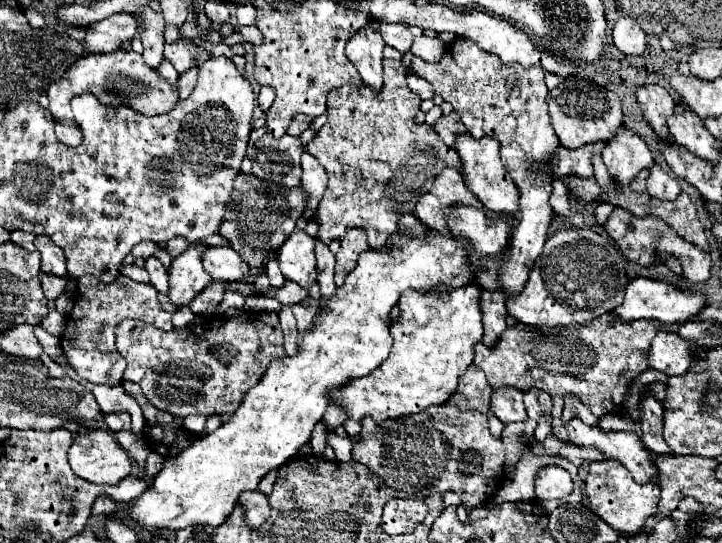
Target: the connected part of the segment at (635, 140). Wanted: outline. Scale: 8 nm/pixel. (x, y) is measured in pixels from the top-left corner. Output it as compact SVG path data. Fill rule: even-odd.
M622 126L620 132L606 142L602 158L610 176L622 184L632 182L640 170L654 164L646 142L626 126Z

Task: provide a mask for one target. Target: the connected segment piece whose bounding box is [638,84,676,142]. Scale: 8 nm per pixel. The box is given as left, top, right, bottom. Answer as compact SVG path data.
M658 84L650 86L640 86L638 88L638 102L642 106L642 114L646 122L652 126L652 130L660 136L672 142L666 126L666 116L674 114L674 100L672 96Z

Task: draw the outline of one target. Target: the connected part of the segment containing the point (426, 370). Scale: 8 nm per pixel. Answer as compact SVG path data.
M476 282L462 288L444 288L444 292L436 288L428 292L404 292L398 302L402 318L392 324L394 346L390 356L372 374L356 378L332 392L330 402L338 404L348 418L360 422L372 416L378 424L390 418L418 414L434 404L444 404L456 392L458 378L474 362L474 346L482 342L480 292L482 288Z

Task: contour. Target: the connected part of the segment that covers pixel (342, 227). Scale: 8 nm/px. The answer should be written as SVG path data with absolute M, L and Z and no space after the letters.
M384 59L383 71L383 88L380 96L374 96L368 86L340 86L340 88L334 88L334 90L328 94L328 110L326 110L326 114L328 114L328 124L324 124L324 126L318 130L318 134L314 136L314 140L310 142L310 150L308 150L308 152L326 168L328 180L330 180L330 184L328 184L324 196L322 196L322 206L318 206L318 212L316 212L316 220L318 220L318 224L320 224L320 230L318 230L318 236L316 236L316 238L322 238L324 244L330 244L330 240L334 240L334 238L342 238L348 228L358 226L358 228L366 230L370 248L382 250L382 248L386 246L386 240L398 230L398 218L402 218L402 214L410 214L410 212L414 210L416 198L422 194L422 186L420 186L420 184L430 184L430 182L434 182L434 176L436 176L440 170L448 168L448 166L460 170L460 158L458 158L456 150L450 148L450 146L446 146L446 144L440 140L440 136L434 132L432 126L418 126L418 124L414 122L414 116L416 116L422 100L420 100L418 94L414 94L414 92L408 88L408 84L406 84L406 74L408 74L406 68L404 68L400 62L396 62L396 60Z

